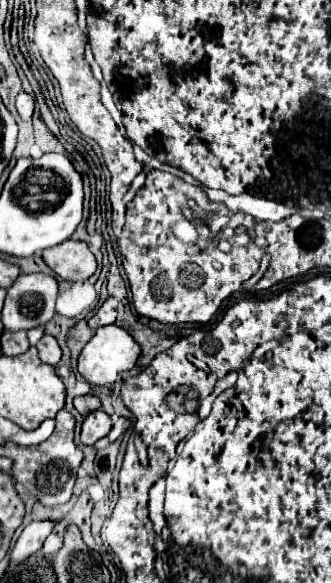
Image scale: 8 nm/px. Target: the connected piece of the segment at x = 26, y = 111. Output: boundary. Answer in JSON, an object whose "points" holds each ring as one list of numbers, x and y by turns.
{"points":[[19,93,17,95,17,111,19,111,21,119,31,121,31,115,33,115,33,97,27,95,27,93]]}

